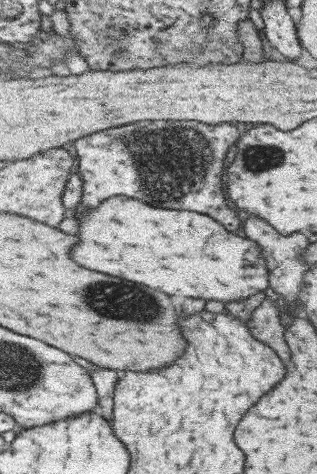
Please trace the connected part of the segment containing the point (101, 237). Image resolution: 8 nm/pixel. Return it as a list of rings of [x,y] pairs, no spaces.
[[[117,196],[104,201],[100,209],[92,209],[82,217],[80,239],[80,249],[76,249],[76,261],[80,261],[80,265],[114,277],[124,277],[152,289],[160,289],[168,295],[232,303],[238,301],[238,297],[244,301],[260,291],[266,291],[271,283],[262,247],[256,241],[238,237],[224,229],[224,225],[220,225],[216,219],[196,211],[158,209],[142,203],[142,200]]]

